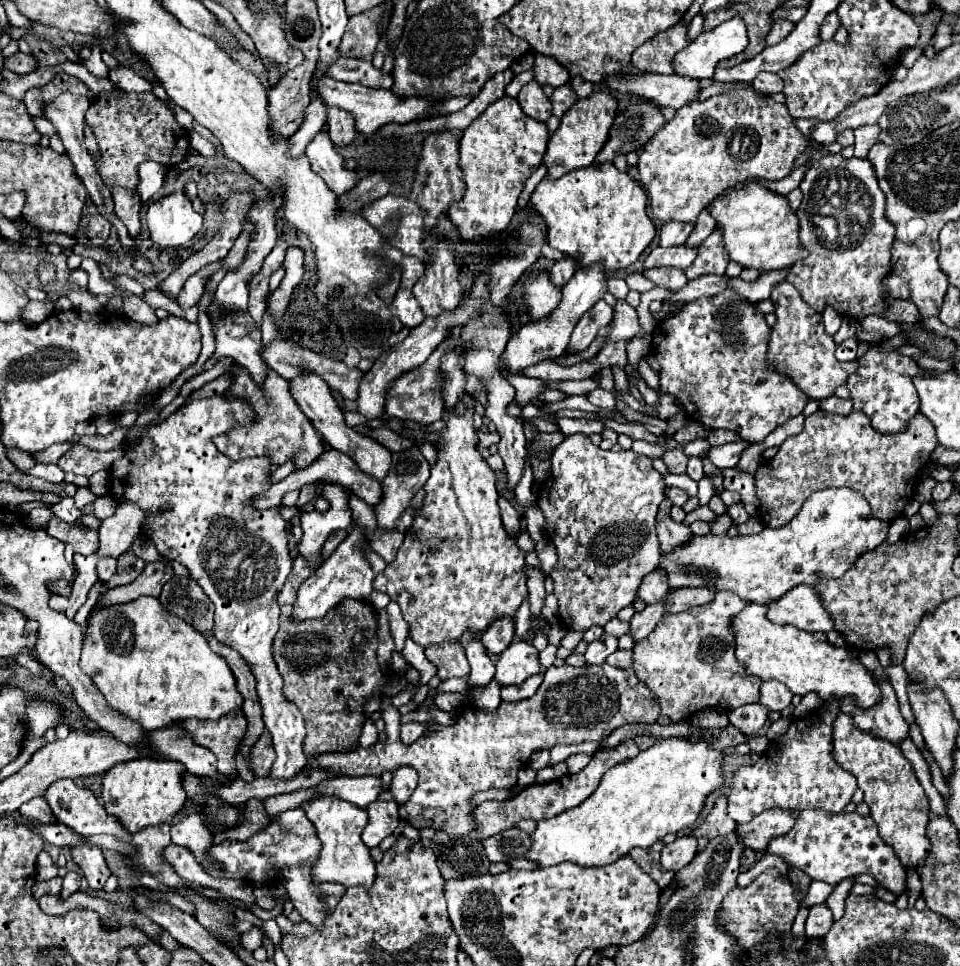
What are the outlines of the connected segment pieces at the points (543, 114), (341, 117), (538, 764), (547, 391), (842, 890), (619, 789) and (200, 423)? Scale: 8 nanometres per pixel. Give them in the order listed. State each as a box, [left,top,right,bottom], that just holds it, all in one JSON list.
[[518,82,552,122],[328,108,356,148],[530,750,550,770],[539,387,568,403],[826,878,856,920],[526,740,722,868],[110,396,306,780]]

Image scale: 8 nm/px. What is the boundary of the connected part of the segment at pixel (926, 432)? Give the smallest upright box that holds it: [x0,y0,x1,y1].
[756,410,940,528]

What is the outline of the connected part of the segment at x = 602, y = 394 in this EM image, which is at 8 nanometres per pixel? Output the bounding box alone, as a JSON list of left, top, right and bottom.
[586,388,615,409]

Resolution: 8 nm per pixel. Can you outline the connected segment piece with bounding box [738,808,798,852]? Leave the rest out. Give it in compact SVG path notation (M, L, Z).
M780 808L764 810L760 816L754 816L750 822L740 824L738 832L748 848L764 852L772 838L788 834L788 830L796 822L796 816L798 816L796 810L780 810Z

